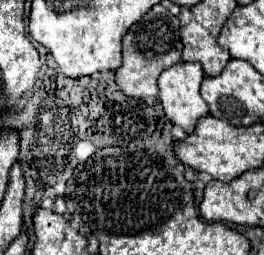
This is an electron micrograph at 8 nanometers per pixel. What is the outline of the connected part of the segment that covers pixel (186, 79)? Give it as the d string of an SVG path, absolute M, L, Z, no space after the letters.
M177 63L165 69L159 79L159 101L171 123L183 127L185 133L195 129L199 117L207 115L207 105L199 95L201 79L205 77L199 63Z

